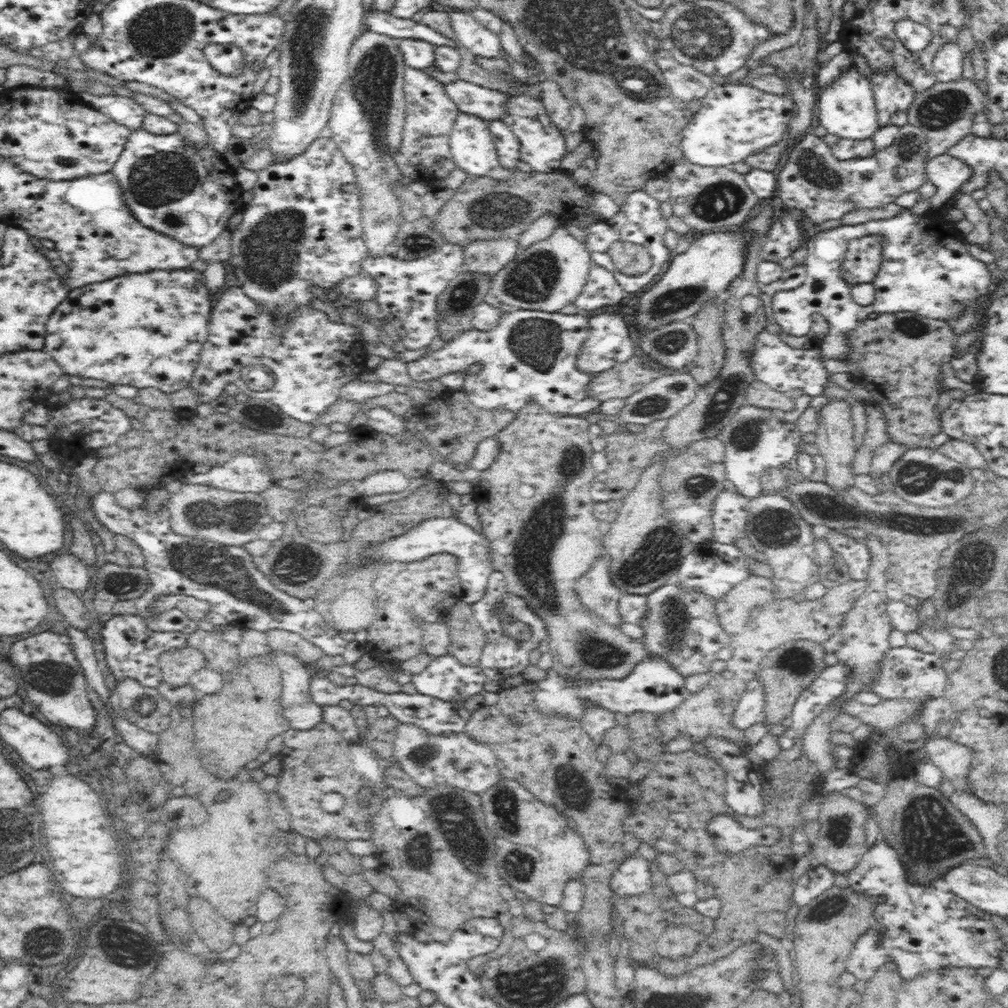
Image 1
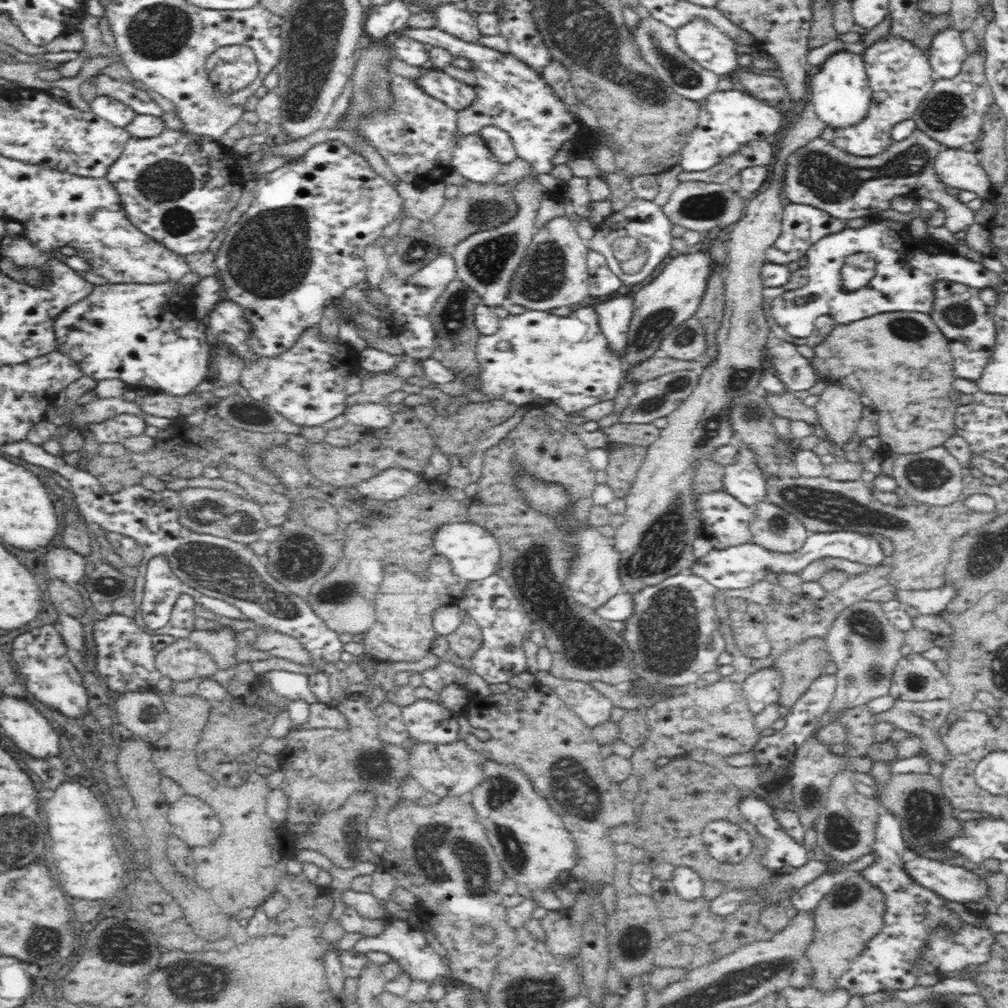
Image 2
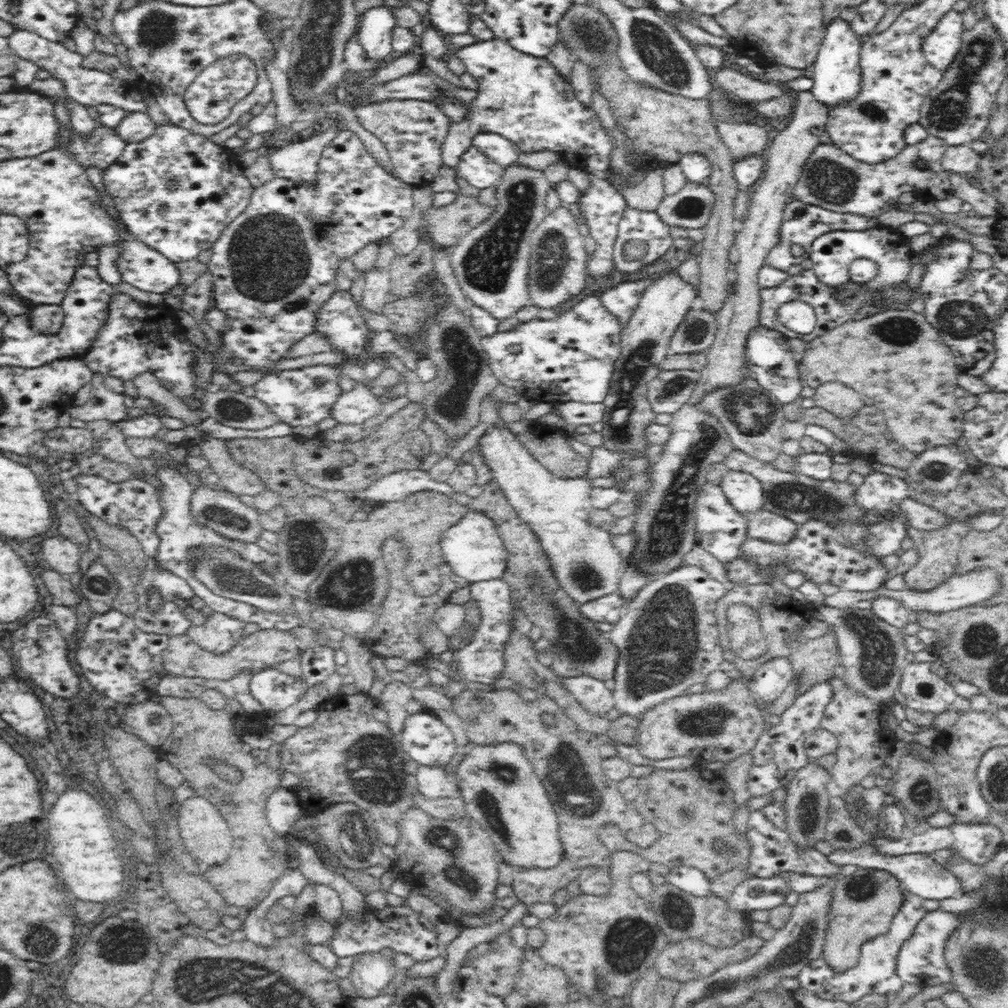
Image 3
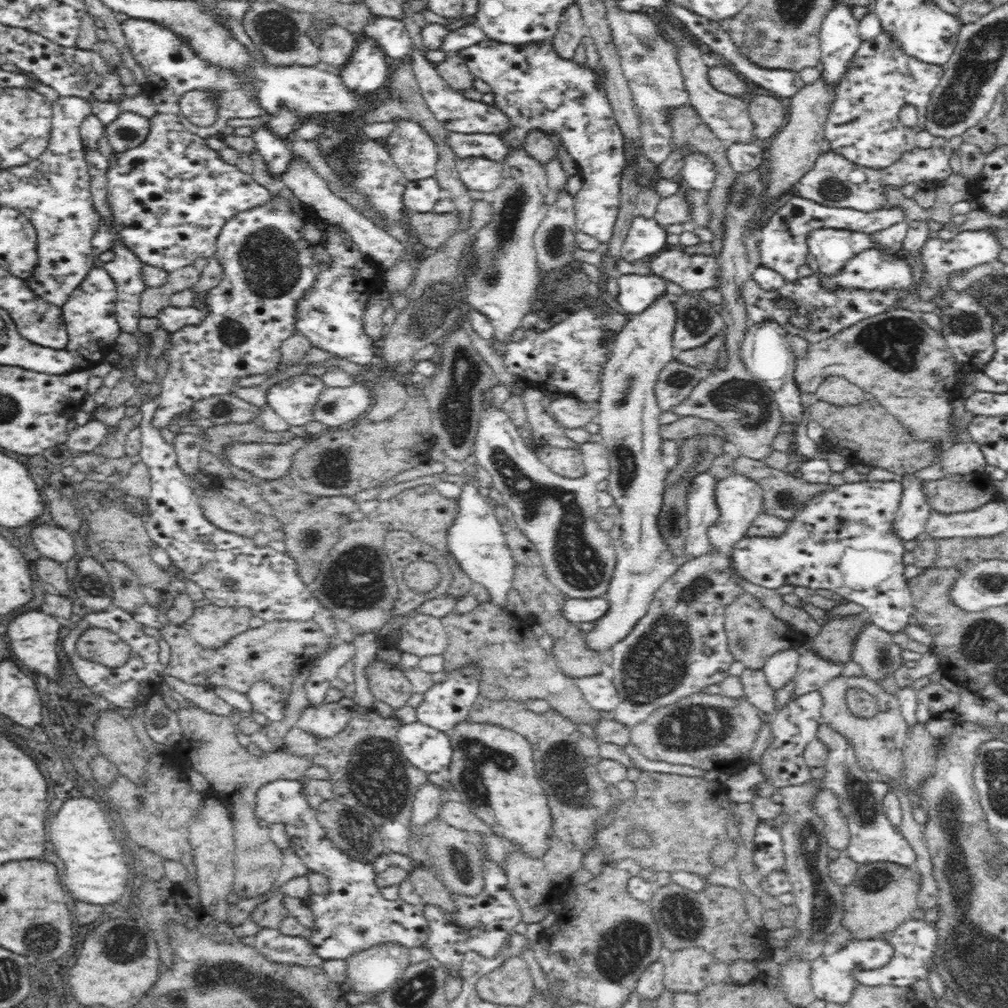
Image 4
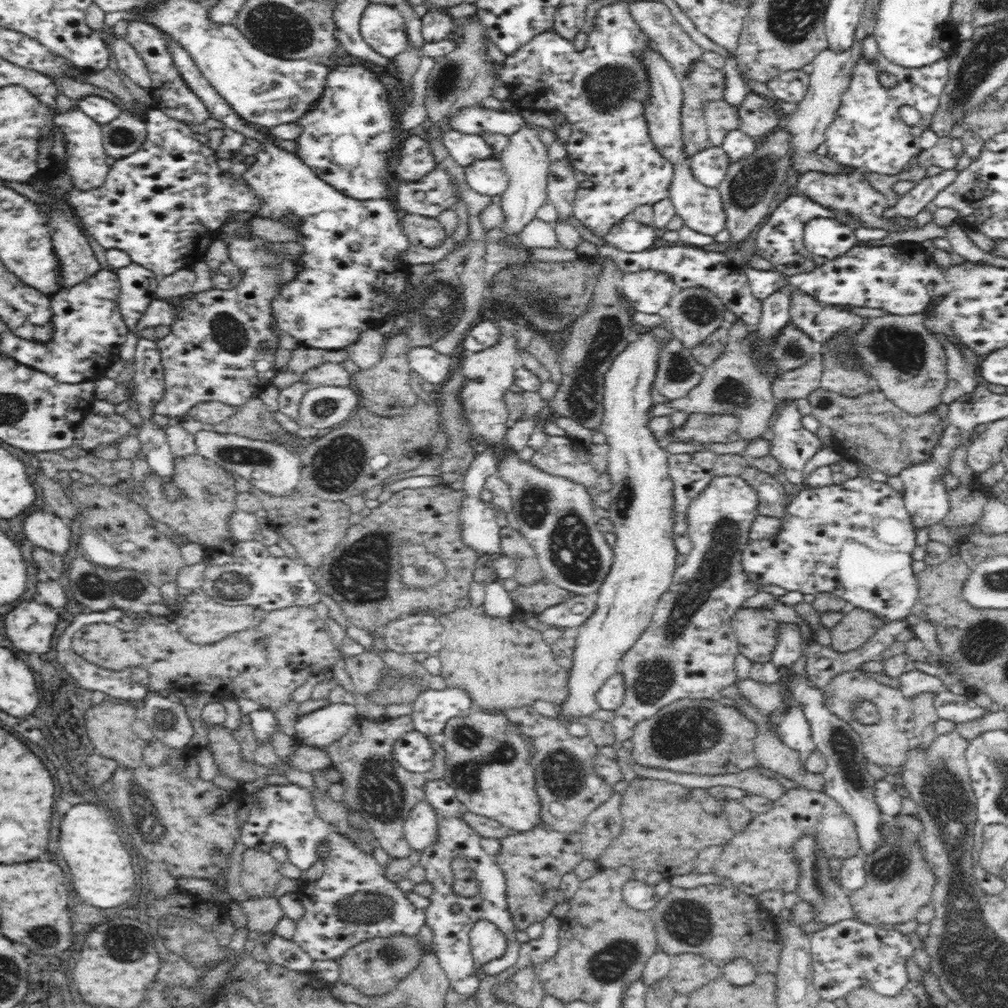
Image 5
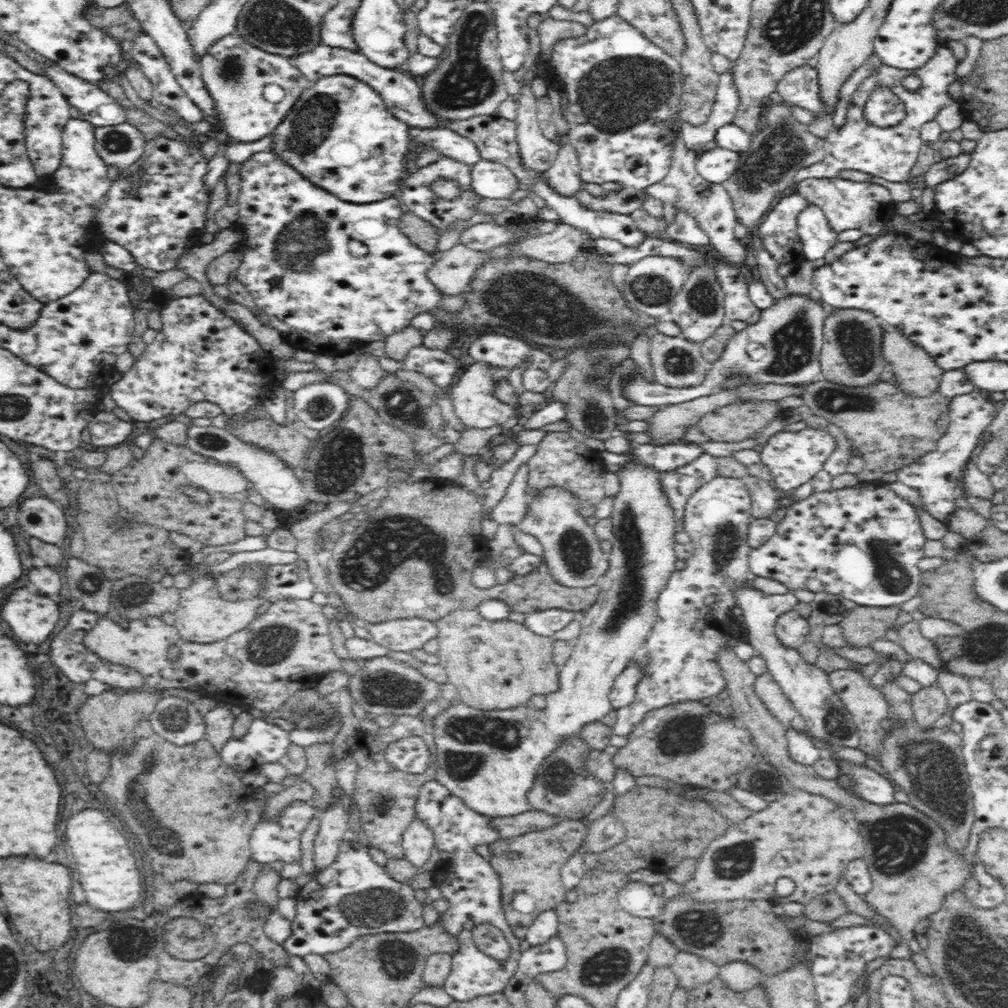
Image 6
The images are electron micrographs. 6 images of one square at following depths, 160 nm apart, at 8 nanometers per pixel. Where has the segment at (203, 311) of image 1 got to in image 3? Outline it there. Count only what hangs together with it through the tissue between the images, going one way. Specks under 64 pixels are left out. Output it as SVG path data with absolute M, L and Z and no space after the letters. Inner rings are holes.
M114 293L109 302L106 320L100 336L83 356L86 366L102 376L113 376L120 380L132 380L142 372L152 372L174 396L190 399L196 388L194 358L196 345L186 338L179 340L177 334L182 330L178 316L155 316L158 305L140 302L128 295Z

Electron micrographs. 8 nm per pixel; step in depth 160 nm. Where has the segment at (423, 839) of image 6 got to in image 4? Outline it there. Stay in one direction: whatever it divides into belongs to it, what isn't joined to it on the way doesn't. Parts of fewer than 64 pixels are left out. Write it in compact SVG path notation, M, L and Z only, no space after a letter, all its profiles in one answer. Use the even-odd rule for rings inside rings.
M431 782L419 787L415 794L412 814L410 816L411 825L423 825L432 819L438 818L438 809L442 802L442 794L445 794L442 787L433 785Z

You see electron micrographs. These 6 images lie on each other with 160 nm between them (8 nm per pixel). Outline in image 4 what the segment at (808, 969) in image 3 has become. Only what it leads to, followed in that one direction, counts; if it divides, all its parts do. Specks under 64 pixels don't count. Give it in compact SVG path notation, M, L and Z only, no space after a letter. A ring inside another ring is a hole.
M881 937L873 940L850 940L843 949L834 952L827 951L823 956L811 961L812 974L810 974L810 983L812 983L815 998L826 1003L832 1002L843 1006L859 986L859 983L855 980L855 973L887 966L893 955L894 947Z

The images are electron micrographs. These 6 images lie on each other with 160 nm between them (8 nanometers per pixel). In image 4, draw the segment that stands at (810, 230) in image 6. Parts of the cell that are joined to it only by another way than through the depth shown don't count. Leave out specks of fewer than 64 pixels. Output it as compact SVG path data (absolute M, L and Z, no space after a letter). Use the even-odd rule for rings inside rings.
M818 228L806 238L809 253L816 258L819 271L826 276L838 274L846 262L860 254L862 250L875 248L884 254L895 255L896 250L884 247L864 232Z

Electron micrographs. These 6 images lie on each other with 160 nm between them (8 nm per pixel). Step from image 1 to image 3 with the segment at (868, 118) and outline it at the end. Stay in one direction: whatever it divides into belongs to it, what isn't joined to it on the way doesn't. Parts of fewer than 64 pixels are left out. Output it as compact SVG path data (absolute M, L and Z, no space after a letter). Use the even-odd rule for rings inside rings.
M840 18L833 20L830 25L826 25L821 37L817 59L811 66L814 74L811 78L813 86L809 91L818 102L832 109L838 104L846 104L846 102L854 100L860 93L863 79L859 60L863 44L860 36L852 31L852 26Z

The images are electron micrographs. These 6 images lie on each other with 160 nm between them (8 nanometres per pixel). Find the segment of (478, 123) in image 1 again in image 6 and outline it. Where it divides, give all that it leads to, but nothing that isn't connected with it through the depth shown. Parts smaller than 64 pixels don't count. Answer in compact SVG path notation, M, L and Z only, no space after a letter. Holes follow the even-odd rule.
M481 158L471 165L471 187L484 198L509 198L519 189L519 180L507 166Z

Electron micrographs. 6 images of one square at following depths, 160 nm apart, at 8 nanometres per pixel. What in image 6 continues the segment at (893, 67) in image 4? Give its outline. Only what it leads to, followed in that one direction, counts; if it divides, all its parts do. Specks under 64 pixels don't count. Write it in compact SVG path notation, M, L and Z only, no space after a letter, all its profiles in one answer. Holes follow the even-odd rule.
M944 46L934 53L933 58L921 68L912 71L901 70L882 64L870 77L862 80L858 90L852 94L847 108L847 119L841 127L836 127L824 142L826 156L818 164L800 169L795 173L794 182L813 178L834 178L841 170L858 170L888 182L908 182L914 164L920 156L920 147L924 145L921 128L926 122L934 120L941 108L949 102L948 87L958 80L956 60L951 50ZM915 75L923 82L918 90L910 91L902 86L904 78ZM878 87L888 87L904 103L905 115L902 122L889 127L878 127L868 123L864 117L864 106L872 90Z

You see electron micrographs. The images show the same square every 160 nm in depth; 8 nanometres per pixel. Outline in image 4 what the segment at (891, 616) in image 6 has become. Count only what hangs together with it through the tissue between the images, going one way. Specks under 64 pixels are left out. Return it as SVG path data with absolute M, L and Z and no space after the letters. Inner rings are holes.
M865 614L832 619L821 627L820 634L814 640L808 641L818 656L832 662L846 663L851 660L853 642L862 632L864 624L870 621Z

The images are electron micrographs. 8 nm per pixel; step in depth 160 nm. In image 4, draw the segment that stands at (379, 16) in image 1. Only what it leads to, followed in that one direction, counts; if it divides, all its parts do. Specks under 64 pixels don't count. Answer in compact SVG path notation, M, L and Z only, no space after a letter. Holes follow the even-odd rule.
M485 39L479 44L462 49L458 54L476 78L490 85L491 92L494 94L493 105L509 118L511 127L508 132L500 134L500 138L512 150L524 149L526 138L533 130L540 130L540 133L546 136L558 135L562 146L576 161L578 174L583 182L582 188L573 197L577 230L593 236L601 243L607 243L613 236L613 228L621 205L620 181L627 160L624 151L626 141L616 124L612 107L605 93L606 73L602 70L594 72L585 66L578 66L572 59L564 60L556 54L553 42L512 45Z

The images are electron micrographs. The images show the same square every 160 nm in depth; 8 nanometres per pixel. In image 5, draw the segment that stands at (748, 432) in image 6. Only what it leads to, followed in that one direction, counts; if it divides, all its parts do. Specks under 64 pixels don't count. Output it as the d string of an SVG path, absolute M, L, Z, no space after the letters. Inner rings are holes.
M689 414L679 428L669 430L677 440L696 440L701 443L734 442L740 439L737 433L738 417L733 414Z

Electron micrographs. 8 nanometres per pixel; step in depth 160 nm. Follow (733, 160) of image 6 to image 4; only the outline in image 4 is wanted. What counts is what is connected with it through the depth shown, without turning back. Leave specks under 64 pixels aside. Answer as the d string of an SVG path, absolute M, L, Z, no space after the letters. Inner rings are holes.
M692 153L684 157L683 167L679 173L683 184L689 188L708 192L717 182L719 167L701 153Z

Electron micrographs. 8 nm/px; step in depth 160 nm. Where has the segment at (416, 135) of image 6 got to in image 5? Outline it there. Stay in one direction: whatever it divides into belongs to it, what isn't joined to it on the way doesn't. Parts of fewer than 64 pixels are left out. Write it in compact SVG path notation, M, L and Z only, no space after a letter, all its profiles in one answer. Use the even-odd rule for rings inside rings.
M445 128L442 130L442 143L454 162L463 167L472 164L475 160L484 160L493 156L493 149L480 135Z

